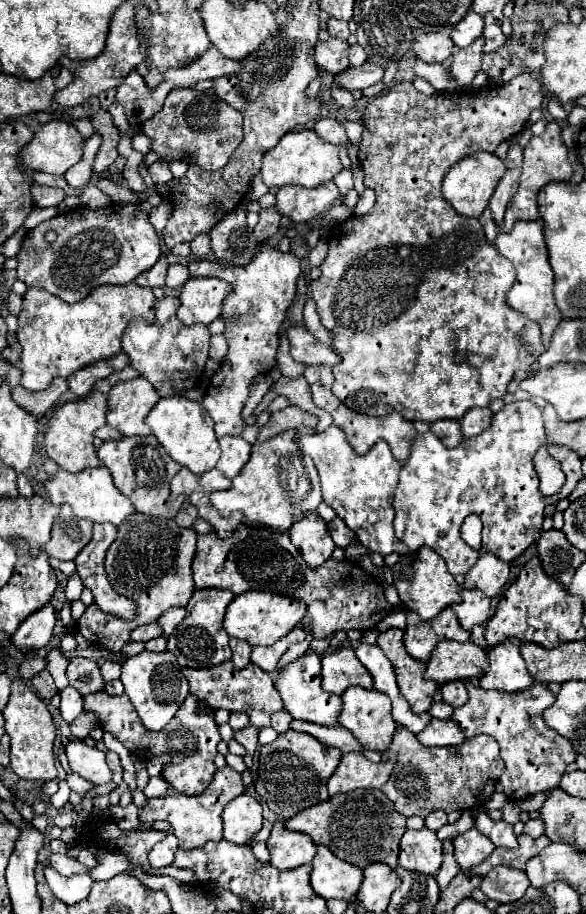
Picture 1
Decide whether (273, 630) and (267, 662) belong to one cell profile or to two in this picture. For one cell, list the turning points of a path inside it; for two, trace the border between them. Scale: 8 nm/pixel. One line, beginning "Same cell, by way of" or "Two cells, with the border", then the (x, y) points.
Two cells, with the border (251, 647), (272, 646), (276, 644), (276, 641), (285, 637), (290, 631), (293, 631), (300, 625)

